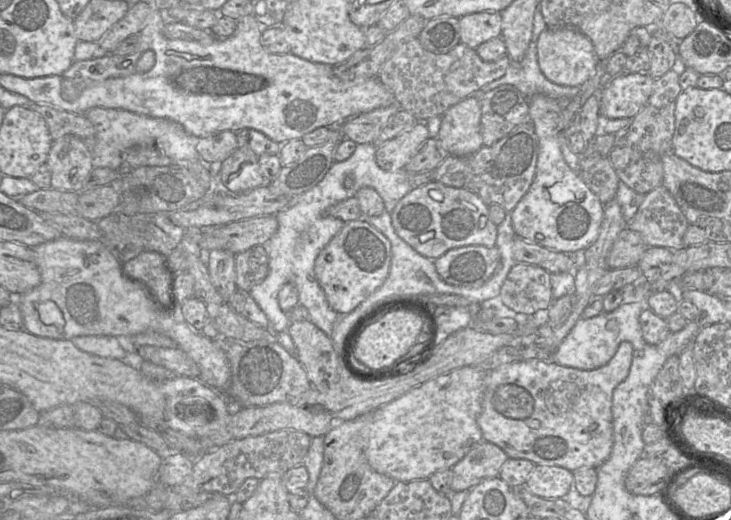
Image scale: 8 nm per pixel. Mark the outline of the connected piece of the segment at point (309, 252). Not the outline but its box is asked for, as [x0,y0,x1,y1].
[249,143,413,354]

